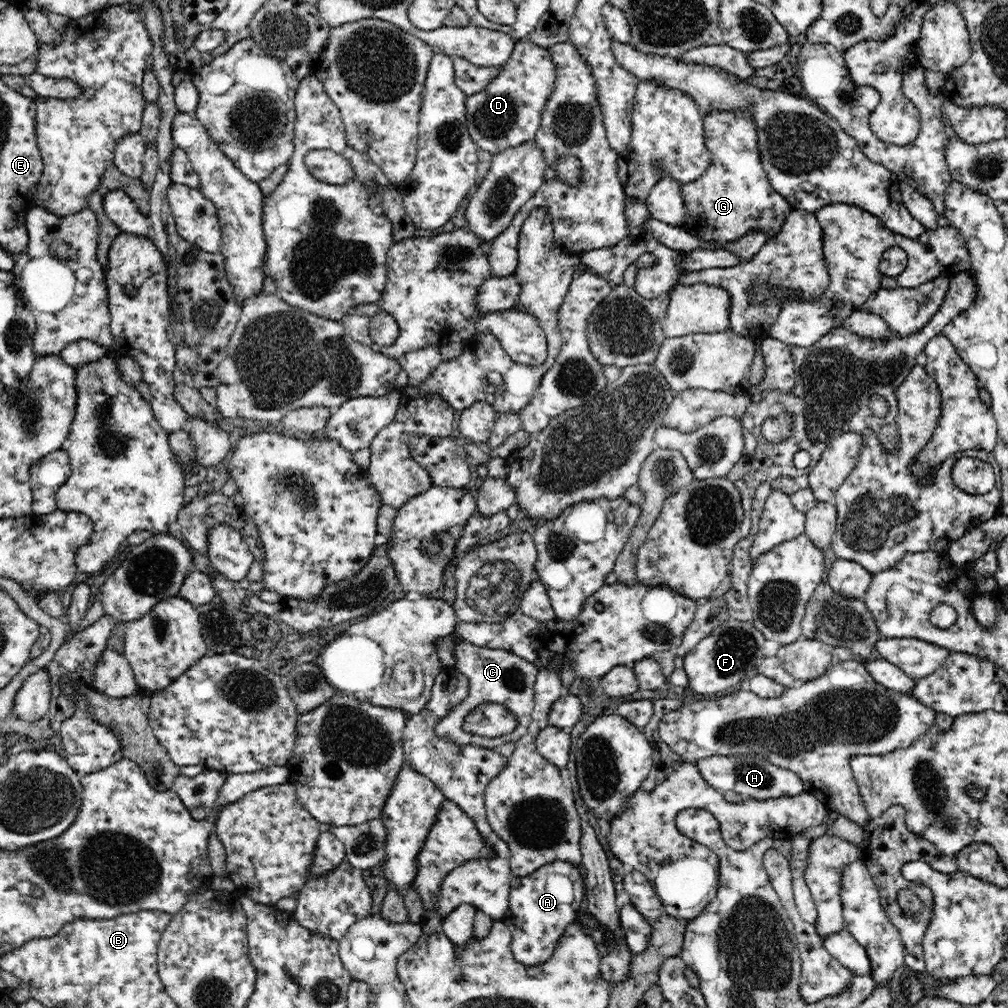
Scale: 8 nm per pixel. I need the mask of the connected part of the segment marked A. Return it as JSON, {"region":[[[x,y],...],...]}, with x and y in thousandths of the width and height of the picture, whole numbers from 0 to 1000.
{"region":[[[557,853],[541,857],[522,869],[508,871],[505,898],[496,914],[506,922],[506,941],[514,954],[534,958],[549,947],[554,932],[573,913],[579,899],[576,898],[580,892],[578,872],[571,859]]]}

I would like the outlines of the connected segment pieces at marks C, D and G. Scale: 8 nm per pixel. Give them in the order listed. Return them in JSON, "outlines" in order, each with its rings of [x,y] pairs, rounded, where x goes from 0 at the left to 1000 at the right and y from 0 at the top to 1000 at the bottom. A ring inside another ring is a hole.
{"outlines":[[[[456,636],[451,641],[451,651],[450,662],[463,672],[465,687],[463,692],[457,698],[454,698],[454,701],[448,702],[439,714],[435,715],[431,722],[433,729],[437,733],[444,733],[455,739],[468,737],[472,740],[487,743],[502,736],[512,736],[517,730],[520,730],[528,715],[527,709],[531,700],[530,681],[532,681],[535,663],[505,646],[478,643],[462,636]],[[486,696],[498,698],[506,707],[510,707],[510,711],[514,713],[512,722],[506,728],[494,732],[482,732],[460,725],[458,723],[460,714],[474,700]]],[[[513,39],[506,58],[500,63],[498,63],[497,70],[489,77],[489,80],[484,82],[484,85],[479,87],[476,91],[461,97],[461,125],[463,125],[468,139],[475,147],[481,149],[482,151],[488,152],[489,155],[492,154],[492,152],[501,150],[503,147],[514,146],[515,143],[521,142],[522,140],[528,140],[532,131],[534,131],[534,128],[536,127],[538,109],[540,109],[540,105],[542,105],[542,99],[544,99],[544,95],[546,95],[550,89],[550,79],[552,79],[552,66],[550,66],[550,61],[548,60],[548,55],[544,53],[544,49],[534,46],[528,41]]],[[[704,110],[697,115],[697,137],[704,150],[704,165],[696,175],[684,183],[676,185],[677,196],[681,204],[681,215],[678,228],[696,239],[708,241],[727,241],[742,234],[748,228],[754,228],[761,233],[761,238],[768,236],[780,214],[788,207],[772,190],[769,190],[757,170],[753,152],[750,122],[744,114],[732,114],[726,110]]]]}

